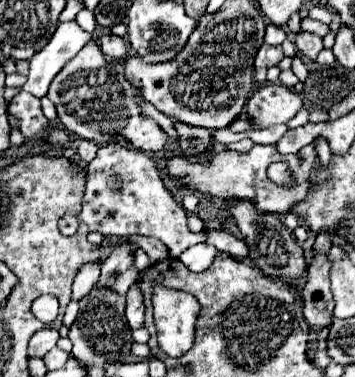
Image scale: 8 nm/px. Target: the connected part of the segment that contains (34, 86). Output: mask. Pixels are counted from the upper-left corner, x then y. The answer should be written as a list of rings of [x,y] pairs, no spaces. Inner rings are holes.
[[[75,21],[61,23],[53,33],[51,41],[45,45],[45,49],[31,57],[31,69],[23,91],[41,99],[47,93],[53,77],[61,71],[61,67],[65,67],[67,61],[71,61],[81,51],[81,47],[89,39],[91,35],[85,33]]]

